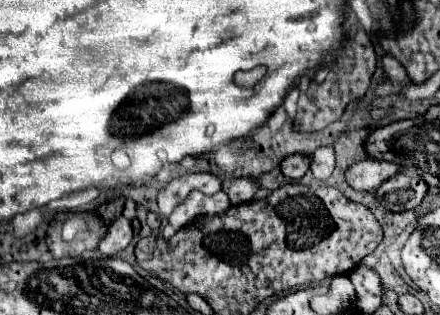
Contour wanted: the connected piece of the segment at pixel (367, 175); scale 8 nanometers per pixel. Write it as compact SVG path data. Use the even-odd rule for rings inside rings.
M366 158L366 160L352 164L346 170L346 182L354 190L374 190L384 180L394 176L396 170L398 170L398 166L392 162L380 162L380 160Z

